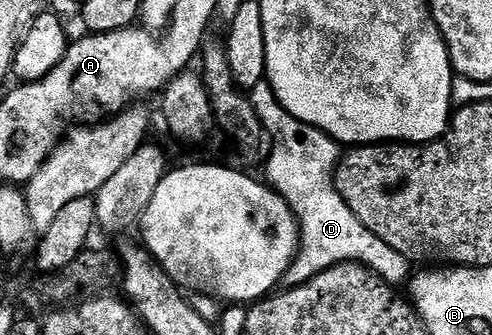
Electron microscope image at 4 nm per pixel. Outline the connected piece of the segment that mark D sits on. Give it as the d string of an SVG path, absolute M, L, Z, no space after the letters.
M264 81L255 86L249 93L249 98L264 132L269 136L269 150L265 155L266 182L287 202L289 209L295 214L295 220L299 222L299 252L286 273L286 286L300 287L313 276L334 267L336 263L362 263L385 283L406 284L413 271L409 260L401 257L397 249L389 249L389 245L385 245L381 237L369 233L369 229L365 229L365 225L357 221L353 209L345 205L341 193L335 191L335 164L336 156L341 151L340 144L330 135L314 130L307 123L299 123L299 132L295 139L291 139L291 114L280 105L269 83Z

